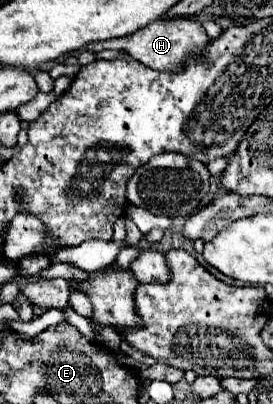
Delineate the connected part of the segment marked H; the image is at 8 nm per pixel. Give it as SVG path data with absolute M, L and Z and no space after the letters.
M158 18L152 24L148 24L146 28L134 32L132 36L124 36L124 38L110 38L104 42L90 42L86 48L100 52L100 50L122 50L126 54L130 54L134 60L154 68L154 70L178 70L186 56L190 54L198 54L204 50L204 46L210 42L210 38L206 36L202 24L194 18Z

